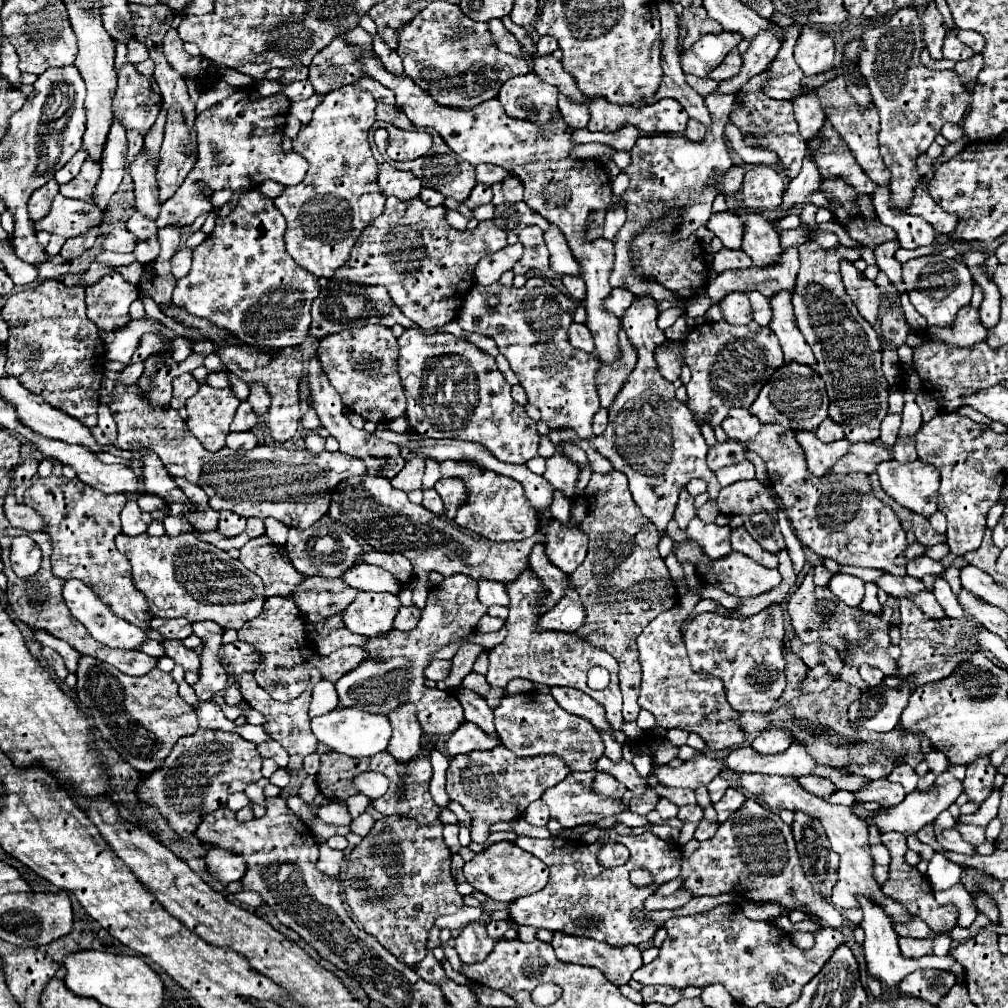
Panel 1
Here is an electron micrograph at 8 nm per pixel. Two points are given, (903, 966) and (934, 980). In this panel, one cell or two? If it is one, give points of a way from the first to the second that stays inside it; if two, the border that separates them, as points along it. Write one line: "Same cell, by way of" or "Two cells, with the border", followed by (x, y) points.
Two cells, with the border (897, 987), (906, 975), (918, 969), (932, 968), (942, 970)

